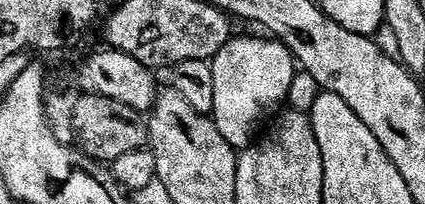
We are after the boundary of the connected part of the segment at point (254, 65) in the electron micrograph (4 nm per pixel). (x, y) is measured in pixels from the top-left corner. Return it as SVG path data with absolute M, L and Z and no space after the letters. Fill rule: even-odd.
M235 35L215 54L212 61L214 66L212 78L216 82L216 102L212 119L216 130L220 130L220 134L224 134L224 142L228 142L235 150L250 147L259 129L287 103L290 94L292 78L296 71L294 56L278 40L265 39L261 40L258 36Z

